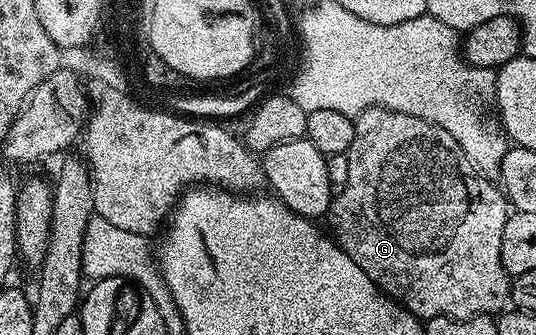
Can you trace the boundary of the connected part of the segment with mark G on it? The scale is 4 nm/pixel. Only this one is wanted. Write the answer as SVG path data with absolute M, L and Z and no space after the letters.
M376 107L364 109L355 118L355 139L351 143L348 155L347 187L340 189L334 196L333 204L329 206L327 222L329 221L330 226L328 225L328 228L341 250L347 255L351 255L351 259L355 259L355 263L359 267L363 267L363 271L367 271L369 278L384 291L386 297L398 301L404 309L422 319L431 317L464 319L497 315L510 304L511 278L503 265L501 252L503 251L503 227L509 218L511 206L504 192L496 184L493 186L489 182L492 180L488 176L482 175L474 169L465 152L459 147L459 143L455 143L455 139L451 139L451 135L447 135L447 131L443 131L443 127L439 127L427 119L419 119L415 115L392 113L390 109Z

